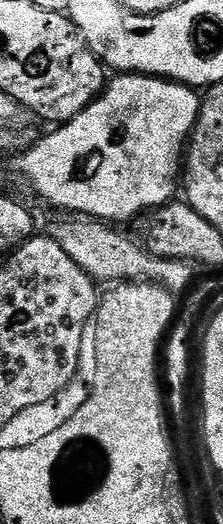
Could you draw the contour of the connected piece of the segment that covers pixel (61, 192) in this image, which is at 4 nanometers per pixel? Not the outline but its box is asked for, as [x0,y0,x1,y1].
[19,74,201,222]

